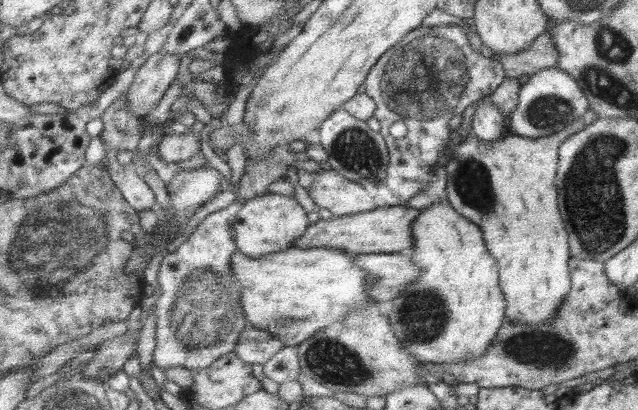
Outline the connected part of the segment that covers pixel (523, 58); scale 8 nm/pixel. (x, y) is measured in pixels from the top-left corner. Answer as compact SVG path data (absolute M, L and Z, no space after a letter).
M543 32L526 50L517 53L498 53L498 59L506 68L507 78L519 78L521 75L531 75L543 68L555 68L557 50L552 44L550 33Z

